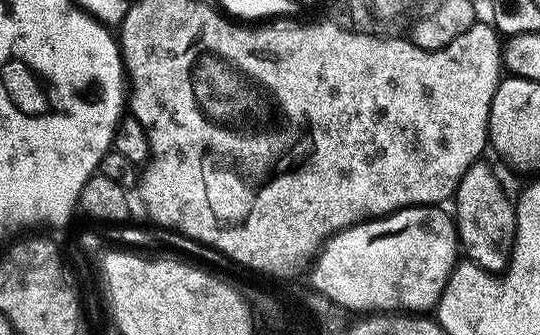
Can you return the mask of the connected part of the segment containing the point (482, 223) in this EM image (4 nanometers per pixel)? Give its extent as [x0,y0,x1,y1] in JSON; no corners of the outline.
[452,161,516,273]

